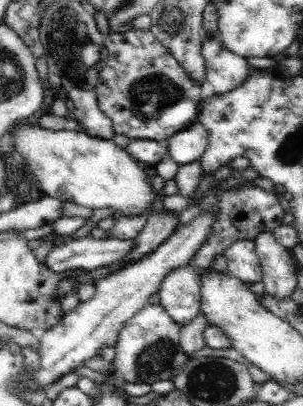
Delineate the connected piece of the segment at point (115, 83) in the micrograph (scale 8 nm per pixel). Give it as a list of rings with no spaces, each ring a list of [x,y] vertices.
[[[150,29],[113,30],[103,38],[107,63],[99,69],[95,98],[99,110],[111,120],[113,135],[153,140],[167,147],[172,135],[197,121],[201,87],[185,74]]]

